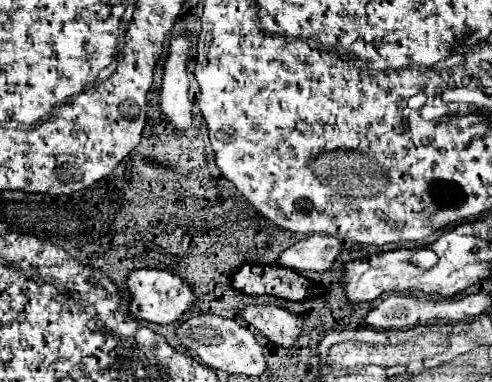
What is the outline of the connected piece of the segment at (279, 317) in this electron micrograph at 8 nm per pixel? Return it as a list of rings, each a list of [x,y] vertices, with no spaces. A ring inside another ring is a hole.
[[[245,306],[241,316],[247,326],[279,346],[293,346],[301,334],[301,318],[279,306]]]

